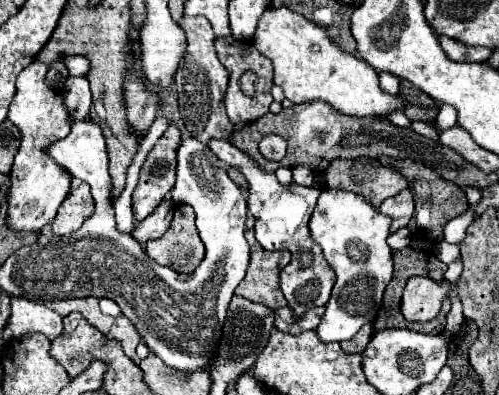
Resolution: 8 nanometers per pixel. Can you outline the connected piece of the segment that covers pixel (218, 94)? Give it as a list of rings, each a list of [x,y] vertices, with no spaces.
[[[184,16],[178,24],[184,28],[186,44],[188,44],[186,58],[182,60],[182,68],[178,70],[178,76],[176,76],[176,92],[178,92],[180,114],[182,114],[186,132],[204,144],[210,138],[228,140],[228,136],[232,134],[232,128],[234,128],[234,124],[228,120],[226,110],[224,110],[228,72],[216,56],[216,50],[214,50],[216,36],[212,32],[212,24],[202,16],[196,16],[196,18]]]

